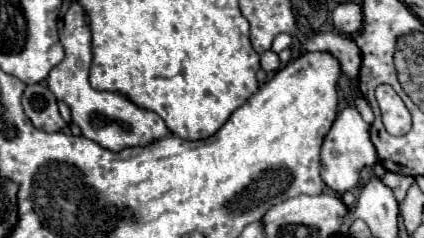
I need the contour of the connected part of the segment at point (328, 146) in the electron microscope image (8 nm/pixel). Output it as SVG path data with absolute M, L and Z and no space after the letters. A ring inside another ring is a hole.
M347 106L345 110L339 112L337 120L333 122L333 126L321 146L321 178L323 178L323 182L337 194L355 190L361 170L365 166L373 166L377 160L379 158L377 158L375 146L371 144L371 138L369 138L369 124L363 122L363 118L355 110L355 106Z

